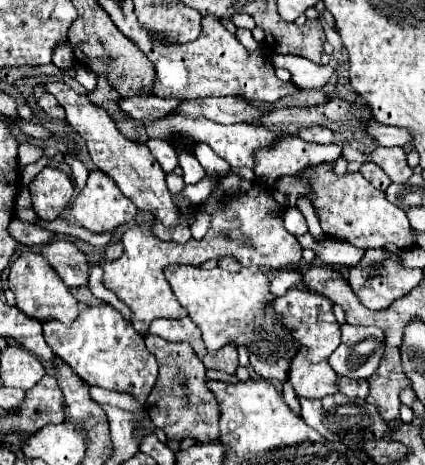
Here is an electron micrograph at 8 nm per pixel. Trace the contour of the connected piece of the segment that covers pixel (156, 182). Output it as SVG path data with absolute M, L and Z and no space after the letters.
M51 81L47 85L47 91L53 93L57 97L57 101L63 105L63 109L67 111L67 121L73 127L73 131L79 133L85 139L93 163L103 173L107 173L109 177L113 177L113 181L123 191L123 195L129 197L137 205L137 209L149 211L155 217L159 217L159 221L163 225L167 225L167 227L175 225L177 219L179 219L179 209L171 201L171 193L169 193L169 189L165 185L165 173L159 167L157 159L147 149L147 145L125 139L117 131L113 119L109 117L109 113L105 109L93 105L85 95L75 93L67 83L63 83L63 81Z

